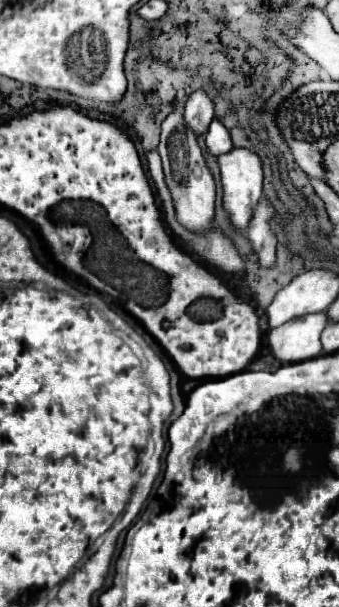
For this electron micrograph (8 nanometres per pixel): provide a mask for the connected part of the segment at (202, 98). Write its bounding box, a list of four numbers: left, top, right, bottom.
[185,89,213,135]

